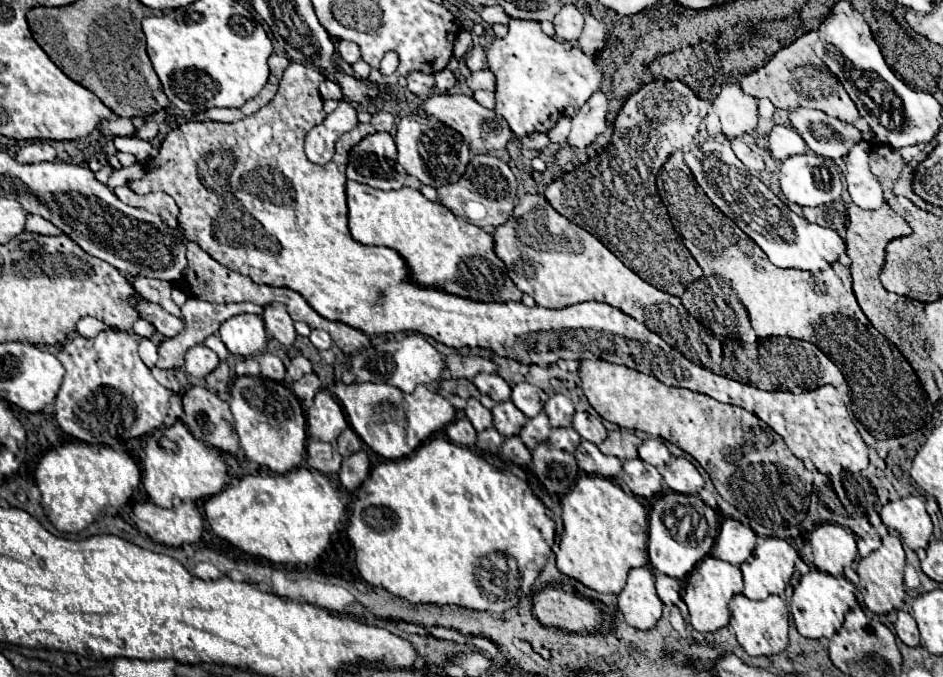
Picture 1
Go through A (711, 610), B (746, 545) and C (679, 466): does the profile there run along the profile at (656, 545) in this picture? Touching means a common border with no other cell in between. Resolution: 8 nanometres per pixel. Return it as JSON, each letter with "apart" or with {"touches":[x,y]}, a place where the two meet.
{"A":{"touches":[694,566]},"B":{"touches":[714,543]},"C":{"touches":[683,493]}}

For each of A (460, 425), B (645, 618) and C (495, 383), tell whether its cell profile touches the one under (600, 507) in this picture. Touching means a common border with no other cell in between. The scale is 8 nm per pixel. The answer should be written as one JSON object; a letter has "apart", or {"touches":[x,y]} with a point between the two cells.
{"A":"apart","B":{"touches":[627,575]},"C":"apart"}

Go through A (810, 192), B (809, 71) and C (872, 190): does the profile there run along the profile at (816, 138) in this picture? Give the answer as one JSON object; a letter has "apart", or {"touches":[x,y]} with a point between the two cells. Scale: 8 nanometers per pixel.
{"A":{"touches":[820,156]},"B":{"touches":[822,112]},"C":{"touches":[852,147]}}

